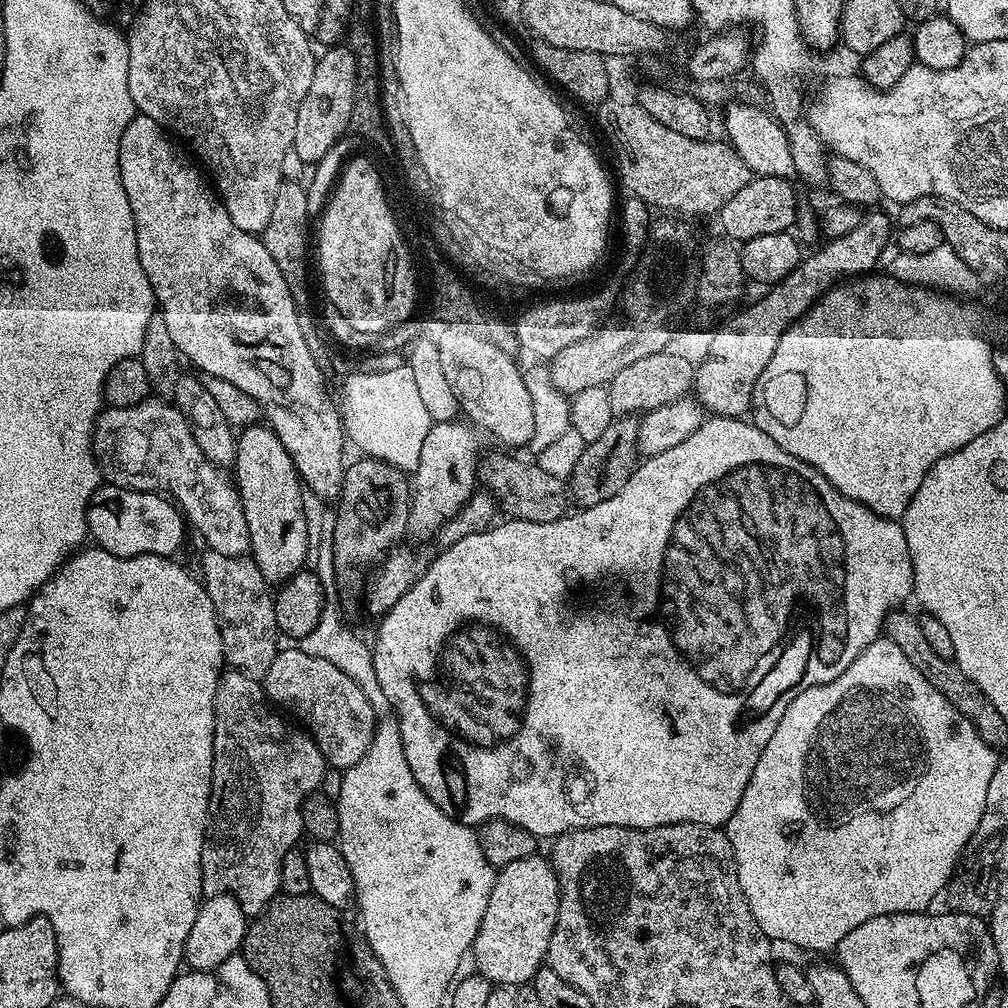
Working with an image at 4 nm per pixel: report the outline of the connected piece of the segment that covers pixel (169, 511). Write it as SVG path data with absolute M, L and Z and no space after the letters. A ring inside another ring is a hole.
M105 483L93 493L88 506L88 536L115 556L175 557L184 542L184 528L186 532L179 507L159 492L139 492Z

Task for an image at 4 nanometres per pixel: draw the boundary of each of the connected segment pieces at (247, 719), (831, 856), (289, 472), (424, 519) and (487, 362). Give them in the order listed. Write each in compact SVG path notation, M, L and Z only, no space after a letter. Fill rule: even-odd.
M228 670L221 675L216 693L214 694L214 742L212 743L212 793L208 799L208 829L204 832L202 842L202 878L204 879L203 891L208 894L227 894L235 898L242 906L245 917L255 918L263 912L264 908L280 892L280 879L282 878L282 858L290 849L297 847L301 842L300 836L305 835L302 822L302 806L304 798L317 791L324 780L324 767L326 761L322 750L317 746L311 735L304 734L300 740L301 729L295 723L287 724L281 713L270 703L264 695L263 683L255 676L247 676L235 670Z
M878 638L870 642L870 646L866 646L866 650L862 650L862 654L858 654L858 658L854 658L854 662L834 678L834 682L802 690L794 702L786 706L778 726L774 726L774 734L770 734L770 742L766 742L766 750L762 750L762 758L758 758L758 766L754 766L754 774L750 774L750 782L746 782L738 808L727 822L736 877L758 926L762 926L773 942L785 940L796 948L822 952L831 951L842 938L846 938L846 934L850 934L850 930L854 930L854 926L862 926L862 922L870 918L931 909L932 899L939 892L941 895L952 879L961 859L960 851L976 836L982 810L986 810L986 790L990 786L990 778L994 778L997 759L997 749L982 742L972 723L958 714L958 710L954 710L954 706L950 706L950 702L946 702L930 682L926 682L914 662L910 662L910 658L906 658L892 640Z
M249 426L237 435L235 472L234 484L240 494L240 505L246 514L246 530L250 534L250 559L263 579L265 576L273 586L279 586L305 567L304 559L308 556L308 516L304 513L306 489L286 446L282 446L276 433L267 426Z
M461 422L433 423L426 436L426 468L428 476L411 477L412 509L408 519L408 532L416 536L435 537L436 532L451 520L459 508L471 498L478 484L478 455L476 436Z
M448 324L438 333L437 346L442 360L443 373L456 392L459 411L476 424L481 424L488 432L510 447L519 444L531 445L534 434L534 402L530 400L530 390L526 390L524 373L517 361L506 355L494 342L478 335L465 324Z

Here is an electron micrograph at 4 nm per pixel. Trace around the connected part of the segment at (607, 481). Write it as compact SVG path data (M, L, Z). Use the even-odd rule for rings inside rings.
M622 416L613 419L597 441L585 443L576 463L571 465L572 477L567 477L566 483L573 501L576 500L581 509L594 506L598 502L606 502L614 494L626 486L630 474L638 463L636 443L640 421L636 416Z

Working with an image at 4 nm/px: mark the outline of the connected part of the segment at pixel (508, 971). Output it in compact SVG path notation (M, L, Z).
M540 854L530 855L510 862L496 872L496 881L490 890L490 902L486 906L486 912L482 914L480 929L476 934L476 941L471 946L470 952L476 955L475 971L496 986L519 986L531 981L545 963L550 938L554 934L554 922L558 914L558 902L560 901L560 883L556 877L556 871L551 863L544 860Z

